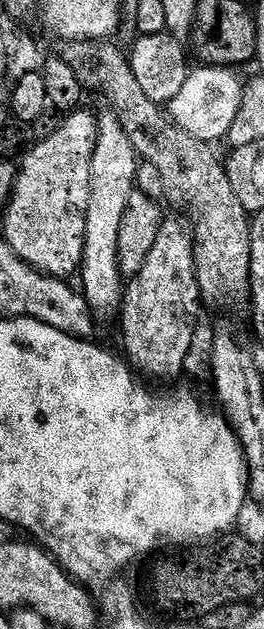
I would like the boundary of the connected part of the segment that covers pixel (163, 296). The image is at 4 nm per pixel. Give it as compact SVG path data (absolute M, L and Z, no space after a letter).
M168 218L163 221L156 244L166 244L166 248L182 248L186 256L192 256L190 260L182 260L182 268L190 268L190 272L146 272L142 267L127 283L120 309L126 350L124 354L139 373L150 372L172 378L184 372L185 358L198 322L208 310L202 301L195 273L193 235L178 221Z

